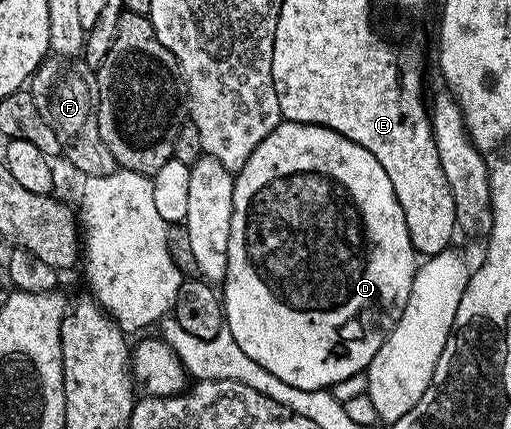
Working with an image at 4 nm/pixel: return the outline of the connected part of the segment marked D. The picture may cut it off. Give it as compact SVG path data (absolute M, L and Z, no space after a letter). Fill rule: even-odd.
M282 120L257 145L255 152L251 152L247 164L236 171L233 180L231 236L227 244L227 272L223 283L225 325L231 336L235 336L235 344L239 344L239 348L243 348L243 352L247 352L255 364L263 364L271 376L279 376L283 384L304 390L329 390L341 380L368 370L375 352L379 352L393 323L399 320L407 304L407 296L411 296L411 284L415 280L418 265L419 255L411 244L403 208L395 196L395 188L387 172L383 172L383 164L379 164L379 160L375 160L367 148L355 144L347 136L315 124Z

